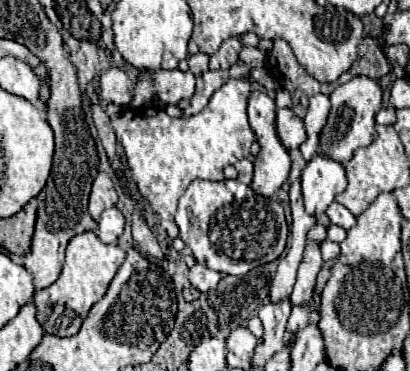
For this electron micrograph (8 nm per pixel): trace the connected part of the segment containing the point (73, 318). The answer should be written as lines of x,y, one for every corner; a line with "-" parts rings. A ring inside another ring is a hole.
83,232
75,236
67,244
63,270
55,280
55,284
35,292
33,296
33,304
37,306
37,320
43,326
43,330
47,334
63,338
77,334
83,318
87,316
91,306
103,298
123,260
125,250
121,250
117,244
103,244
93,232

